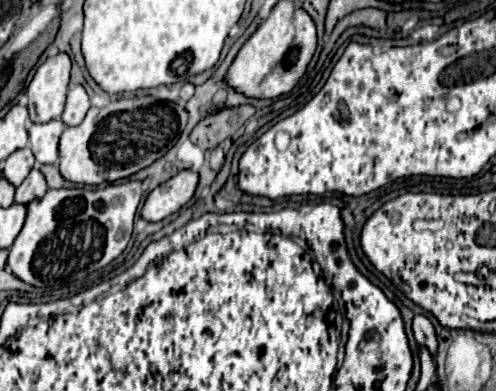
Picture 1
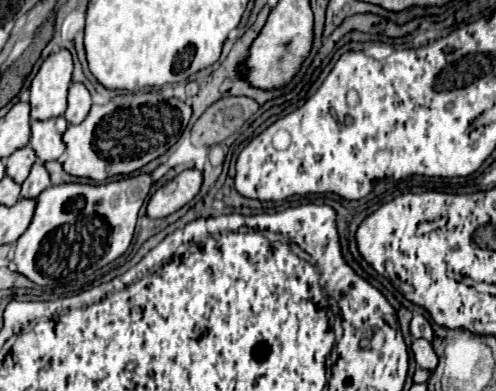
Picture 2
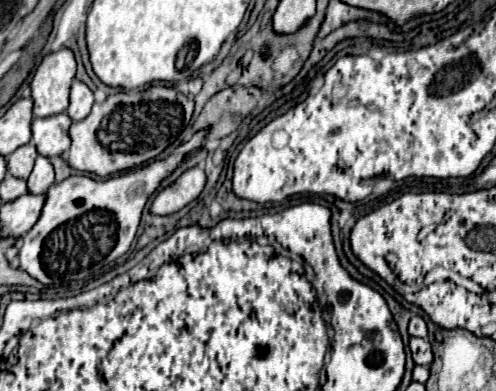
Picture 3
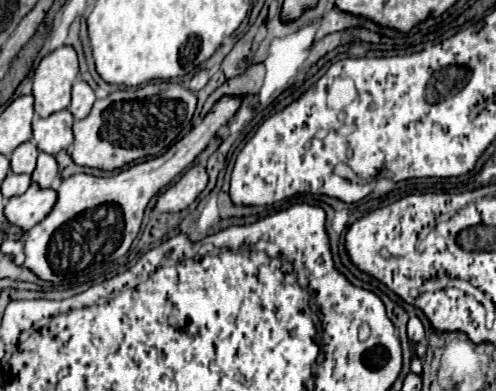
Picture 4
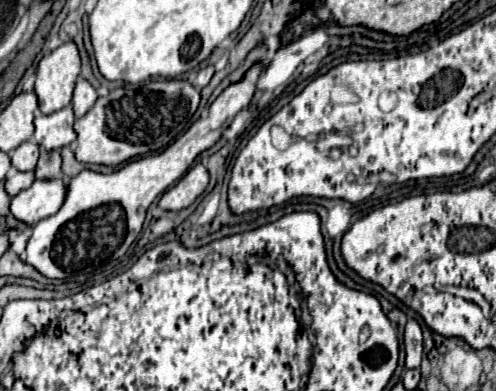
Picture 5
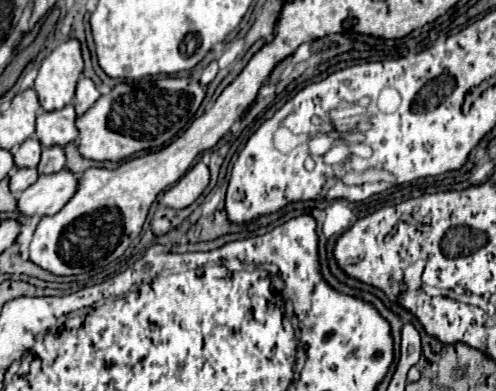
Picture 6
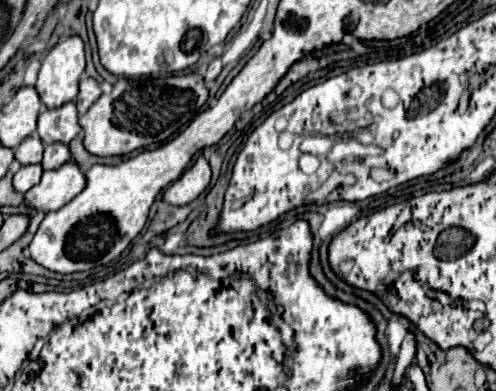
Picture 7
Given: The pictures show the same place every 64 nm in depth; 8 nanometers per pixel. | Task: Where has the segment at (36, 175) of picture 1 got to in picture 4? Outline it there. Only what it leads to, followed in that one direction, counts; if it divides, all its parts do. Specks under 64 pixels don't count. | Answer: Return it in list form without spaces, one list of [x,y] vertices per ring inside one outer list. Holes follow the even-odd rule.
[[[40,152],[36,170],[32,172],[32,180],[36,184],[40,184],[42,188],[48,188],[48,186],[54,184],[56,178],[58,178],[58,162],[56,162],[56,158],[52,154]]]

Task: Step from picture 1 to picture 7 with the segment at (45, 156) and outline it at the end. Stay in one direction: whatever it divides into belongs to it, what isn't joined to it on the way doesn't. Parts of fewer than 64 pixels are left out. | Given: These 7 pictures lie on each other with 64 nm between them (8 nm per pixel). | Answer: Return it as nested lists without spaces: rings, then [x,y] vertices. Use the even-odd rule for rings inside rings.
[[[66,102],[60,108],[46,108],[38,116],[38,134],[44,144],[64,142],[68,144],[80,132],[78,112],[74,102]]]

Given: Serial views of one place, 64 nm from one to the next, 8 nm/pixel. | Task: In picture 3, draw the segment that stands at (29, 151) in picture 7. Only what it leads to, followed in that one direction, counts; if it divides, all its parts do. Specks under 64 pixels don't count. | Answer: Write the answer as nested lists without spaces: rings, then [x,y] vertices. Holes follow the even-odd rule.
[[[32,142],[16,148],[8,156],[8,172],[12,176],[18,176],[18,178],[28,178],[30,172],[32,172],[32,168],[34,168],[36,156],[38,156],[38,152],[36,152],[36,146]]]

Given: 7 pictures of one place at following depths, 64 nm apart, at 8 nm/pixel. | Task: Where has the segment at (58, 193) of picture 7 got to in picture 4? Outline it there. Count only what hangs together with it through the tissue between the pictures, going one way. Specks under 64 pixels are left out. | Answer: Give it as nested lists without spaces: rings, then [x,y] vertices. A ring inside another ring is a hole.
[[[32,184],[24,194],[14,196],[6,204],[6,218],[22,230],[30,230],[36,226],[48,212],[52,212],[56,204],[56,190],[54,188],[40,188]]]

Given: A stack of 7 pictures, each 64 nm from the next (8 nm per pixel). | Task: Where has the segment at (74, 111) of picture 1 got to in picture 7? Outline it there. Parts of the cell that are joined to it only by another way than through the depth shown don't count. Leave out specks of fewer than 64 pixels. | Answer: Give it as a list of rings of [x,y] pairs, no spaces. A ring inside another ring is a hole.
[[[82,76],[82,80],[80,80],[80,92],[78,92],[78,98],[76,98],[78,114],[82,116],[100,98],[100,94],[102,94],[100,84],[94,78],[90,78],[90,76]]]

